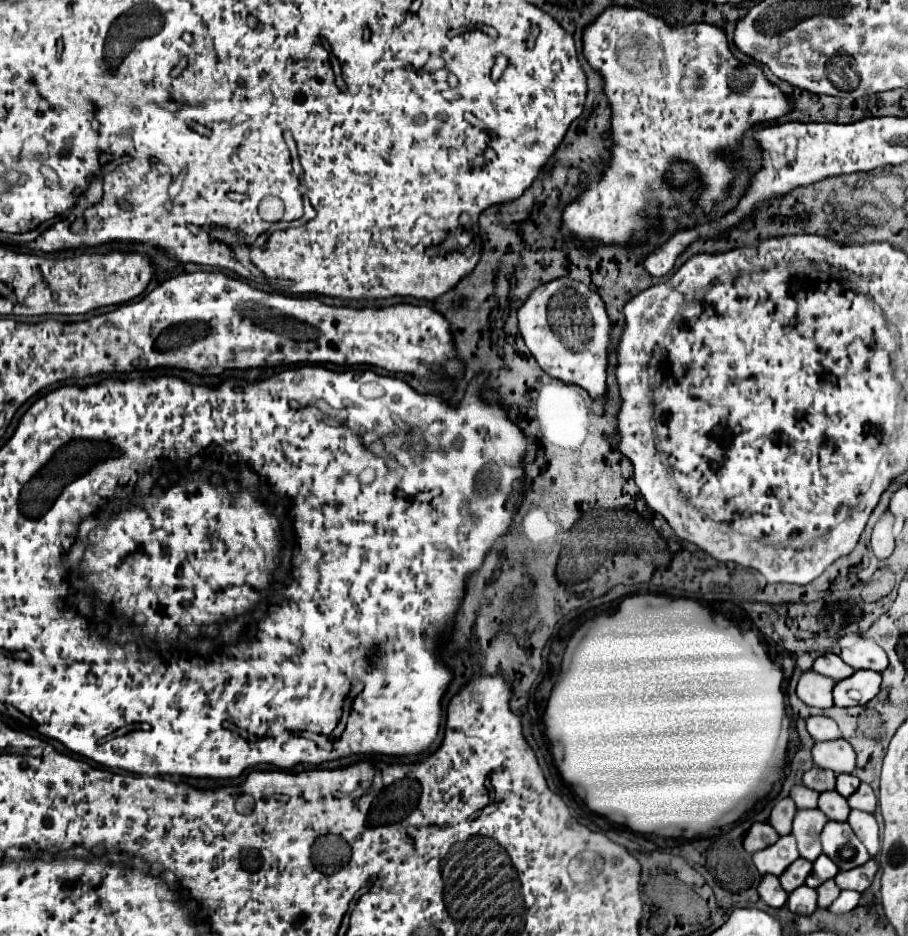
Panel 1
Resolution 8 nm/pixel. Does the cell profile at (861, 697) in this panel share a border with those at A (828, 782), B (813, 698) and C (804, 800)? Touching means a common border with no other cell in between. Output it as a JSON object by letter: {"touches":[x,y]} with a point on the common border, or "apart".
{"A":"apart","B":{"touches":[833,695]},"C":"apart"}

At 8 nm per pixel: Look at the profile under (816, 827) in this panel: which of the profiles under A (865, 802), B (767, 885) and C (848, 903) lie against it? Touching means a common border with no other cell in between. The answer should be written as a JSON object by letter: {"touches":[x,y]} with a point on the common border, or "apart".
{"A":"apart","B":"apart","C":"apart"}

